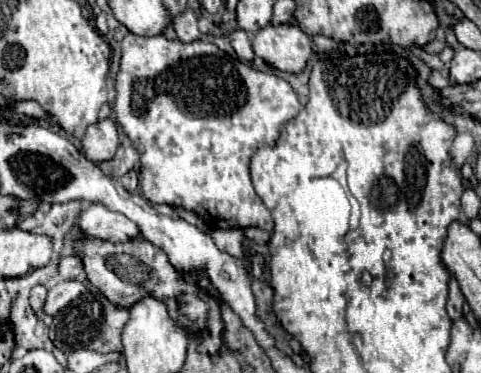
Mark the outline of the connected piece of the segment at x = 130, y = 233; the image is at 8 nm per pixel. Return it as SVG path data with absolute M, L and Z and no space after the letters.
M92 203L88 205L80 215L78 215L78 225L88 237L98 237L106 241L130 241L140 235L138 227L124 217L122 213L110 211L102 203Z

